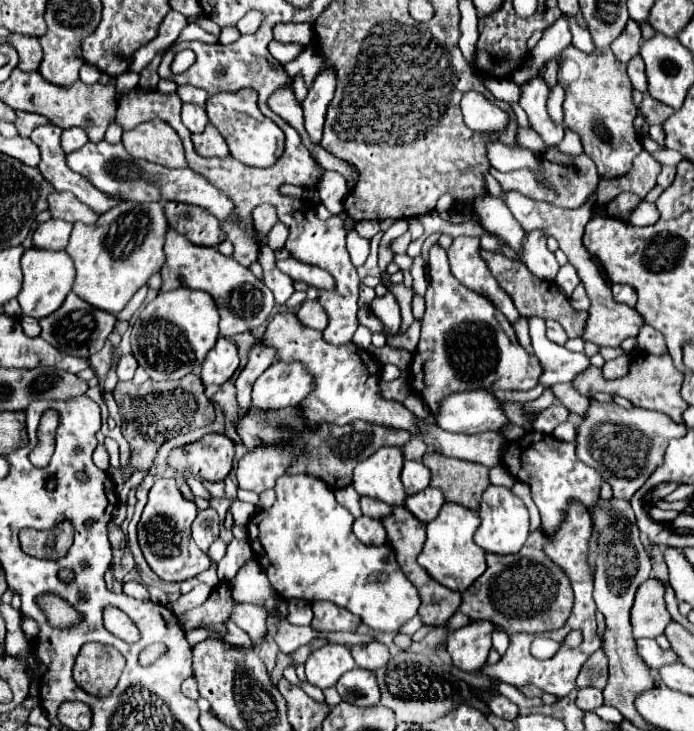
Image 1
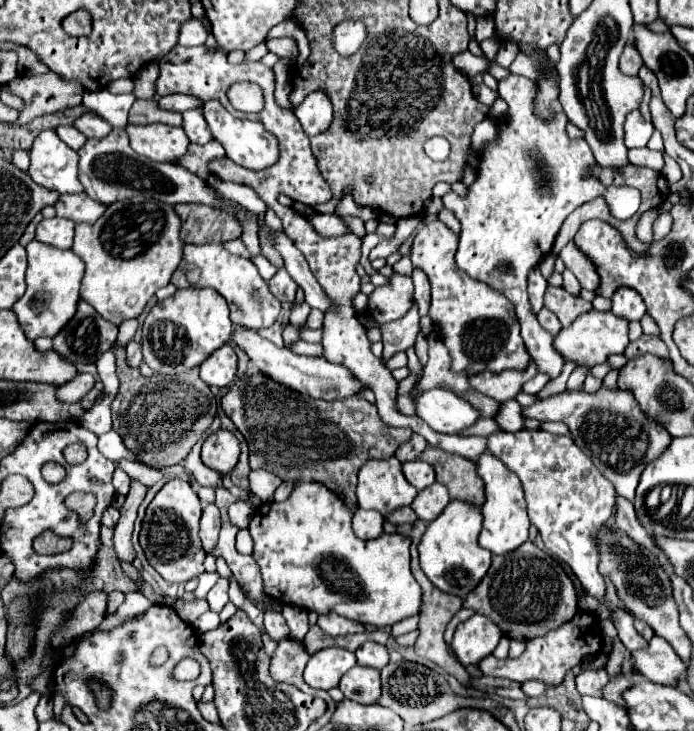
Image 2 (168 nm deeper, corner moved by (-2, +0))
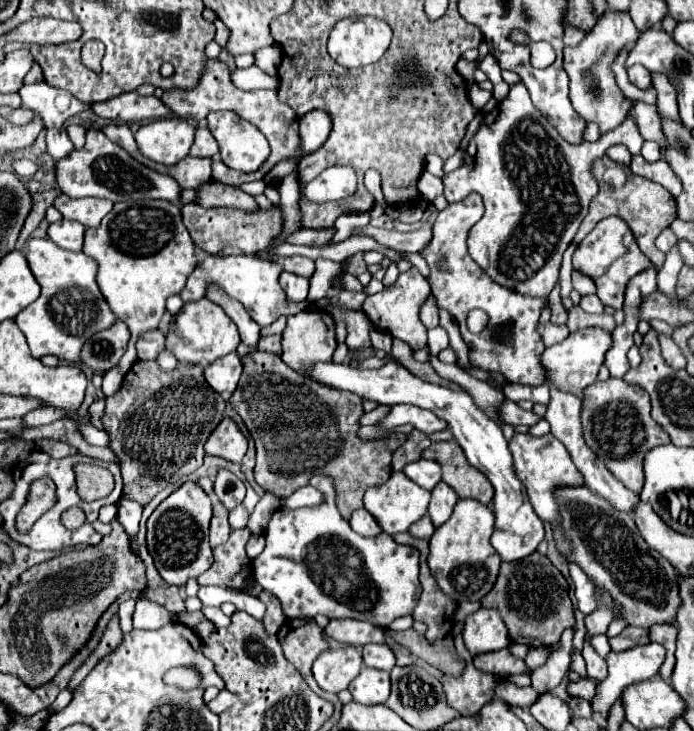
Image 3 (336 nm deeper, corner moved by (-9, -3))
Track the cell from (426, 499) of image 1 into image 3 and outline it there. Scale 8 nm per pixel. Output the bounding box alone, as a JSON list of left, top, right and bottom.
[429,483,457,527]

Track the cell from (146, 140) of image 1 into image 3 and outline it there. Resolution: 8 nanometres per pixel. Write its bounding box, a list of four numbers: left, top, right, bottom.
[135,117,195,165]

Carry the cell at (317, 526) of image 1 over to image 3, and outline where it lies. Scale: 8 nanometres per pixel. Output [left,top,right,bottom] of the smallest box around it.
[253,475,421,627]

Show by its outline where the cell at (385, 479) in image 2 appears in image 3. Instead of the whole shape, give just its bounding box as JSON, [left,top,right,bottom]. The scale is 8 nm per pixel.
[365,471,431,535]

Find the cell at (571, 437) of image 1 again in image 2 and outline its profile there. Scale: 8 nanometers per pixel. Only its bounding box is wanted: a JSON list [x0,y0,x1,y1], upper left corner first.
[540,422,570,435]

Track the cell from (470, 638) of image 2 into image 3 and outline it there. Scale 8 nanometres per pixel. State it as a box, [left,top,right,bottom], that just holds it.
[463,607,509,655]

